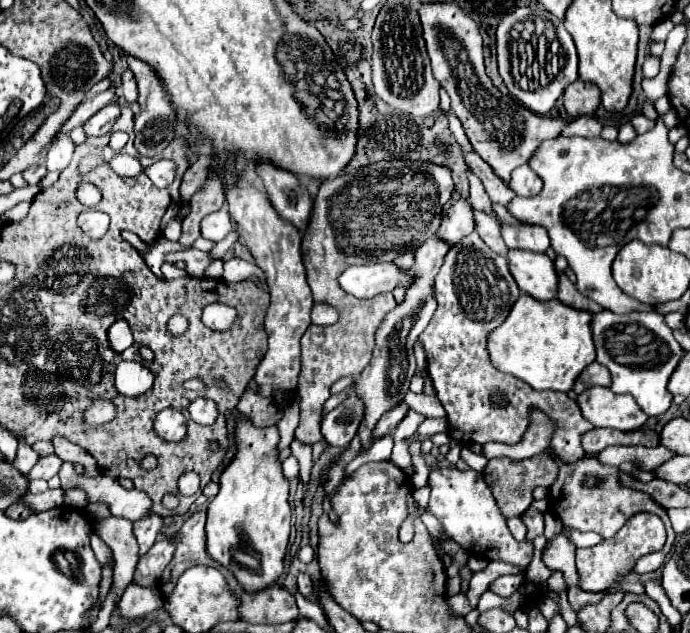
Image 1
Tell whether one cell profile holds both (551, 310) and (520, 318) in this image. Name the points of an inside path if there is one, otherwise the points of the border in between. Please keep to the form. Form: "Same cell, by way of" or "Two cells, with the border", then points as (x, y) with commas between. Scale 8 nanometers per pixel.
Same cell, by way of (536, 322)

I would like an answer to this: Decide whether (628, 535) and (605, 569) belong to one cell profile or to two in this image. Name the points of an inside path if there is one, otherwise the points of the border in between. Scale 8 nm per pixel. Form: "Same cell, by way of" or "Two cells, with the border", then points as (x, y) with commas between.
Same cell, by way of (616, 553)

